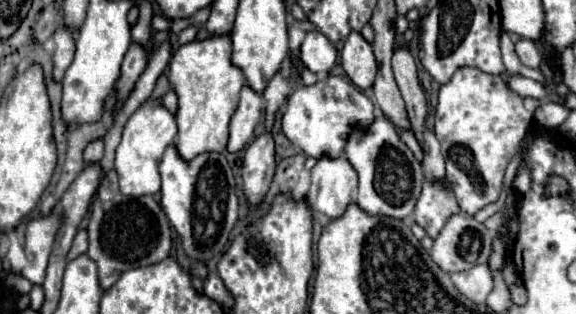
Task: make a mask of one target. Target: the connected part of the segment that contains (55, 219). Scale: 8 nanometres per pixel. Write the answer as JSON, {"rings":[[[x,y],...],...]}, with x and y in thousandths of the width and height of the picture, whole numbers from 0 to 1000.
{"rings":[[[92,675],[85,688],[64,688],[50,707],[50,720],[40,723],[43,732],[42,799],[50,828],[36,866],[40,885],[47,885],[57,904],[75,904],[78,860],[82,860],[82,828],[89,809],[89,783],[95,771],[95,745],[102,732],[102,682]]]}

